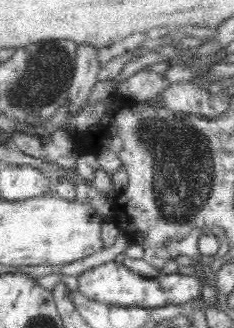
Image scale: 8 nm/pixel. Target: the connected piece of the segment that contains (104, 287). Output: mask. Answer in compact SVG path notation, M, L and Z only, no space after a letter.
M110 261L98 267L84 271L78 278L78 288L86 297L108 305L126 308L164 307L164 305L182 305L200 298L202 283L192 275L160 273L155 278L146 278L136 274L124 264Z

